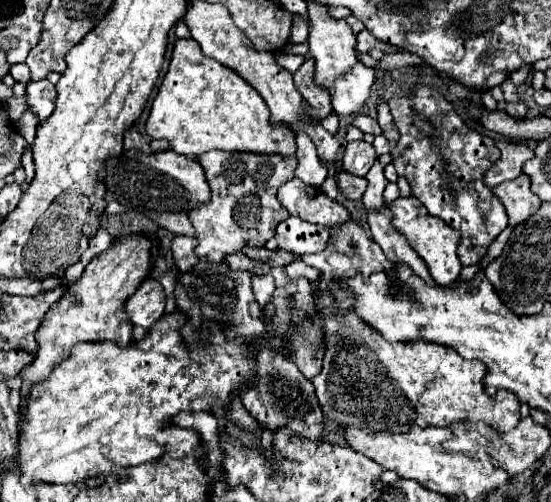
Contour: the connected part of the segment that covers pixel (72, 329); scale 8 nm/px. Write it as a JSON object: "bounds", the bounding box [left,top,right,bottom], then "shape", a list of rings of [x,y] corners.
{"bounds":[19,236,151,412],"shape":[[[129,236],[129,238],[115,238],[113,246],[101,254],[101,258],[93,258],[89,266],[85,268],[85,274],[71,284],[65,294],[61,296],[61,302],[45,314],[43,324],[39,326],[35,340],[39,344],[39,350],[35,354],[35,360],[23,368],[19,374],[23,378],[23,386],[19,390],[21,402],[19,412],[23,412],[29,400],[29,392],[35,384],[43,382],[53,368],[67,360],[71,356],[71,348],[79,342],[99,342],[109,340],[117,346],[127,346],[131,342],[131,330],[133,324],[129,324],[129,318],[121,314],[121,302],[137,290],[137,286],[147,278],[151,268],[151,238],[141,236]]]}

